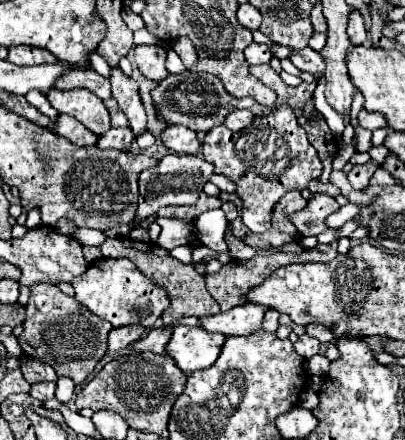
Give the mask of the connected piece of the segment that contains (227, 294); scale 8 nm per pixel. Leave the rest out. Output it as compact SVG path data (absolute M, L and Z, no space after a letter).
M268 254L268 256L256 256L252 260L232 260L230 264L222 266L220 272L216 274L206 274L206 286L208 286L208 292L212 294L212 298L220 304L220 310L230 310L238 304L244 304L244 292L248 292L250 288L262 284L274 270L278 270L280 266L286 266L286 264L292 264L292 262L300 262L300 256L306 256L304 260L308 260L308 254Z

